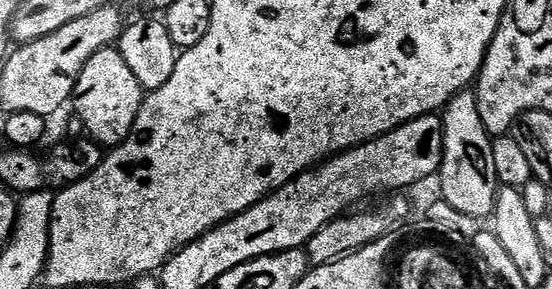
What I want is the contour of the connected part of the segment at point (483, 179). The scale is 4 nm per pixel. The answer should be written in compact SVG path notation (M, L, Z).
M468 88L449 99L441 114L443 120L443 162L439 165L437 181L443 189L441 198L465 216L490 219L499 191L497 167L493 164L493 138L481 120L479 95Z

